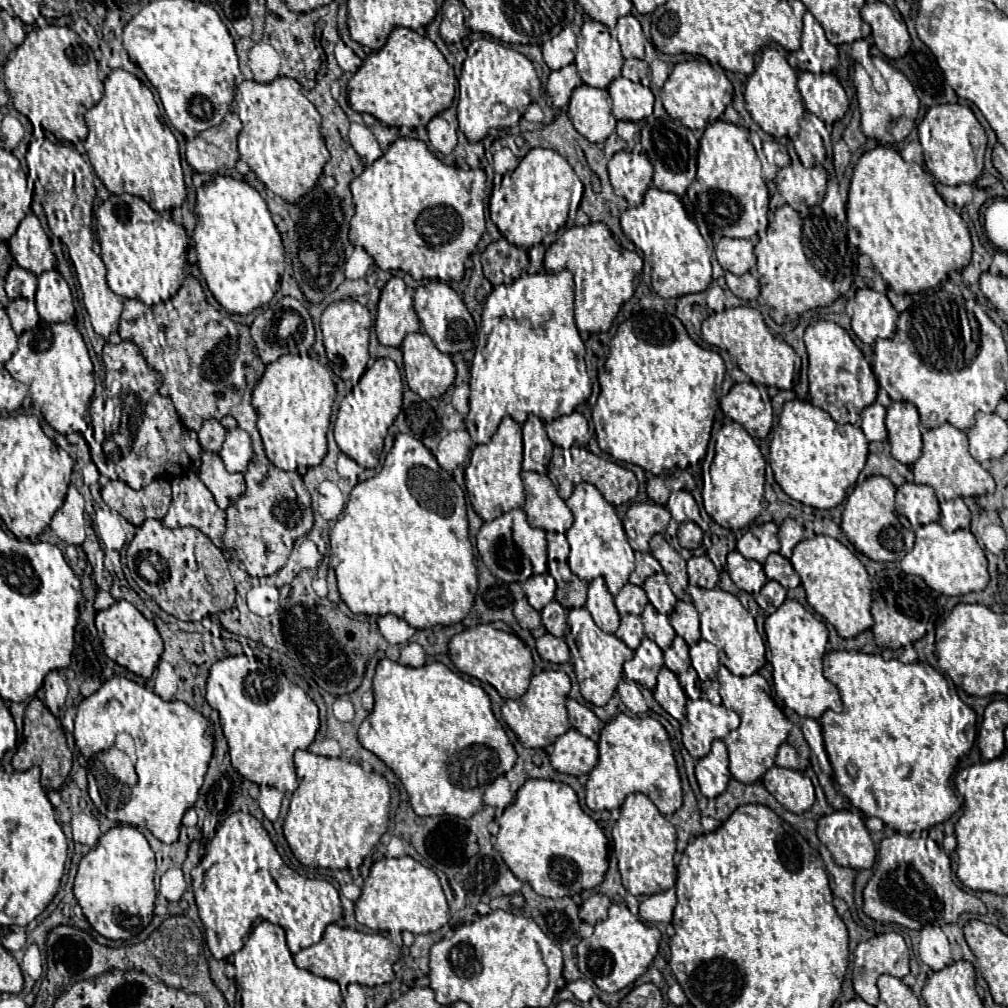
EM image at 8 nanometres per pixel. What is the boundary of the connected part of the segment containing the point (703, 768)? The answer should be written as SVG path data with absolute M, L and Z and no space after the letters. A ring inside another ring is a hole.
M714 741L712 749L706 757L698 759L696 763L696 779L702 789L702 795L708 799L718 797L728 781L730 781L730 771L728 771L728 753L724 741Z

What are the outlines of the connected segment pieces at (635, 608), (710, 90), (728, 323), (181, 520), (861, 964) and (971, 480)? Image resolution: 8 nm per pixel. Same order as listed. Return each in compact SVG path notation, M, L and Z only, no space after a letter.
M626 583L622 587L622 591L616 595L616 609L620 615L626 615L626 613L640 615L644 611L646 603L648 603L648 597L646 597L644 589L638 585L632 585L632 583Z
M699 58L678 63L660 93L662 105L668 115L678 119L688 129L706 129L708 125L718 121L726 105L730 105L732 95L732 83L724 75L718 75L707 61Z
M732 307L732 309L724 309L722 313L714 313L702 323L700 337L708 345L728 351L728 355L752 379L754 385L766 385L766 387L774 385L778 389L793 388L796 369L801 365L801 358L794 353L794 349L788 343L776 341L770 335L758 309Z
M186 473L182 476L174 477L171 481L172 487L172 503L170 509L166 513L166 517L162 519L162 523L171 529L180 527L198 527L202 533L206 533L220 549L222 549L222 531L224 531L224 523L226 523L226 513L214 503L212 493L206 489L195 473Z
M882 933L882 935L876 935L876 937L868 939L868 941L858 943L858 947L854 951L854 971L852 971L852 981L854 981L856 995L862 997L870 1005L878 1005L876 981L884 973L890 973L898 979L902 979L904 975L910 973L908 949L906 949L906 943L904 943L902 935L898 935L898 933Z
M944 423L936 429L928 429L922 435L924 449L918 461L912 465L914 483L930 485L938 499L956 499L956 497L974 497L994 491L992 475L968 453L968 437L960 429Z

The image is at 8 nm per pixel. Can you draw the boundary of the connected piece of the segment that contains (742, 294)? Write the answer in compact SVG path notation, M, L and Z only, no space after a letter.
M724 273L724 277L726 277L726 285L728 285L728 289L736 295L736 297L740 297L740 299L744 299L744 301L752 301L752 299L756 299L758 295L760 295L760 289L758 289L758 279L752 275L752 273L746 273L746 275L734 275L734 273Z

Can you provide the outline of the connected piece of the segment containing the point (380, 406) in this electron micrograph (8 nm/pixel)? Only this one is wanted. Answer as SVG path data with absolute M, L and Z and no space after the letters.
M376 359L372 367L368 367L362 375L362 379L352 389L350 395L340 403L338 415L336 415L336 423L334 423L334 439L340 447L340 451L344 455L348 455L350 459L354 459L360 467L366 469L374 469L380 463L380 453L384 447L384 437L388 427L392 425L392 421L396 419L402 411L402 376L396 363L392 359Z

